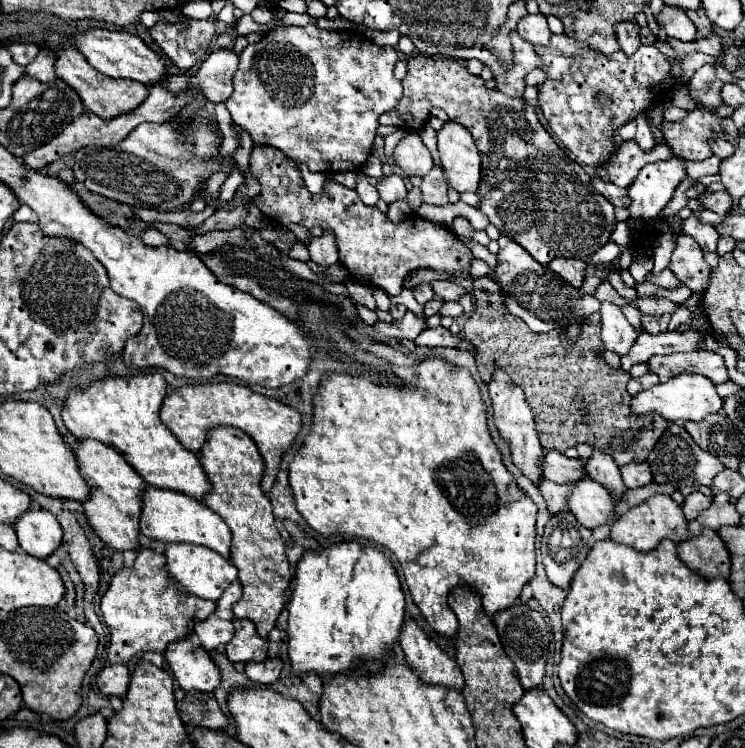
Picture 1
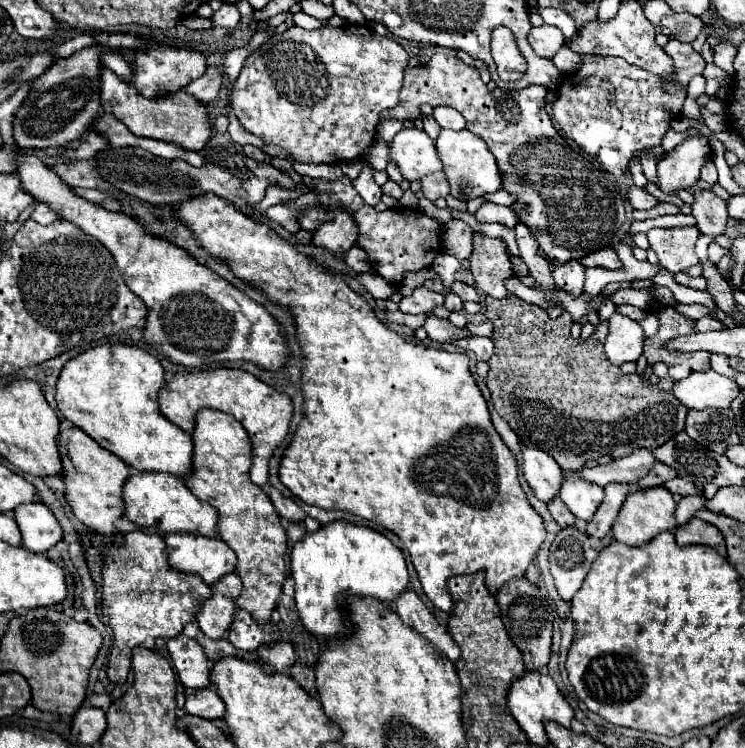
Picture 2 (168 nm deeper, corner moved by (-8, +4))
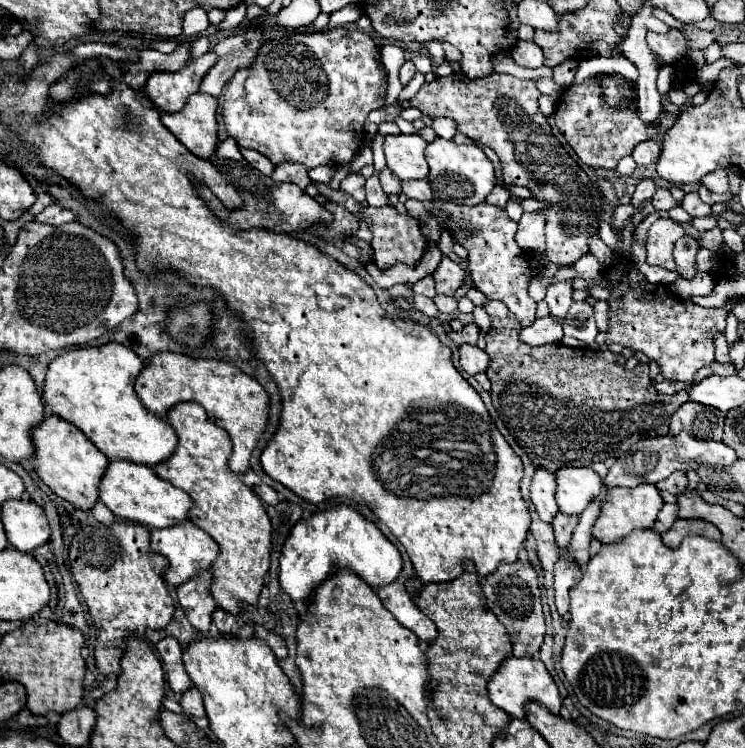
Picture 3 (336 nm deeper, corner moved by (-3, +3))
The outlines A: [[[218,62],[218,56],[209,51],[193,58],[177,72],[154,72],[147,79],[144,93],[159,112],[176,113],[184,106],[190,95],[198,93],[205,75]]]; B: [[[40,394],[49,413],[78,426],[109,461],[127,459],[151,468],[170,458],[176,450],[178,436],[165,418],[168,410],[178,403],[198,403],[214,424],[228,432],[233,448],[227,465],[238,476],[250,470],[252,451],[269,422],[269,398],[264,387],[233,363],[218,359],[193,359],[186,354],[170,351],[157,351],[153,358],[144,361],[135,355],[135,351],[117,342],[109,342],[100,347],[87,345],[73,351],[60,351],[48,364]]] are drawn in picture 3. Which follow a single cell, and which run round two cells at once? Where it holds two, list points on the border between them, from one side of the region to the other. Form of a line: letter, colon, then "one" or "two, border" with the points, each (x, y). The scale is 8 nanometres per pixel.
A: one
B: two, border (145, 361), (133, 382), (133, 389), (150, 412), (164, 418)

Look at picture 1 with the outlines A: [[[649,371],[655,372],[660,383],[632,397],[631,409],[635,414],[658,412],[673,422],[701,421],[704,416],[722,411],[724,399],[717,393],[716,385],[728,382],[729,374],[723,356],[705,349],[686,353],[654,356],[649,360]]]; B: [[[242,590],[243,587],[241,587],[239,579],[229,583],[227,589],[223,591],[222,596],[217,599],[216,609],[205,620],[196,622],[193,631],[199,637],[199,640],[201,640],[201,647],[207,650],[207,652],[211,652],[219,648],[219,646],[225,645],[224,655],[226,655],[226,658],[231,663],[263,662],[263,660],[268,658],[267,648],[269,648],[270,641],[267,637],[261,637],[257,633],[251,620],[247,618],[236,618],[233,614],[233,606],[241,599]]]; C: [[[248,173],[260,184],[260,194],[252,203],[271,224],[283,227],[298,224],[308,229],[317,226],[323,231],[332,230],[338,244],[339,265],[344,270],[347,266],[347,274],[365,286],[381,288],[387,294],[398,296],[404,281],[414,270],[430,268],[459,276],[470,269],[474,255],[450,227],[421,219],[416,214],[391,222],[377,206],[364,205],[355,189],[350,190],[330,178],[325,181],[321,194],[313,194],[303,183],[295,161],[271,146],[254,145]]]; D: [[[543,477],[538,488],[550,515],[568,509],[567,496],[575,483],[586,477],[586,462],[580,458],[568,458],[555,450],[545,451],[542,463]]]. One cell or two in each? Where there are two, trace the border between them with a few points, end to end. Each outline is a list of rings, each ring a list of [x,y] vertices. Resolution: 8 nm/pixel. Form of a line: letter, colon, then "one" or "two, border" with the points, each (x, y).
A: two, border (660, 383), (678, 373), (690, 372), (705, 375), (716, 384)
B: two, border (234, 617), (232, 620), (234, 631), (226, 645)
C: one
D: two, border (544, 479), (546, 478), (556, 483), (574, 483)

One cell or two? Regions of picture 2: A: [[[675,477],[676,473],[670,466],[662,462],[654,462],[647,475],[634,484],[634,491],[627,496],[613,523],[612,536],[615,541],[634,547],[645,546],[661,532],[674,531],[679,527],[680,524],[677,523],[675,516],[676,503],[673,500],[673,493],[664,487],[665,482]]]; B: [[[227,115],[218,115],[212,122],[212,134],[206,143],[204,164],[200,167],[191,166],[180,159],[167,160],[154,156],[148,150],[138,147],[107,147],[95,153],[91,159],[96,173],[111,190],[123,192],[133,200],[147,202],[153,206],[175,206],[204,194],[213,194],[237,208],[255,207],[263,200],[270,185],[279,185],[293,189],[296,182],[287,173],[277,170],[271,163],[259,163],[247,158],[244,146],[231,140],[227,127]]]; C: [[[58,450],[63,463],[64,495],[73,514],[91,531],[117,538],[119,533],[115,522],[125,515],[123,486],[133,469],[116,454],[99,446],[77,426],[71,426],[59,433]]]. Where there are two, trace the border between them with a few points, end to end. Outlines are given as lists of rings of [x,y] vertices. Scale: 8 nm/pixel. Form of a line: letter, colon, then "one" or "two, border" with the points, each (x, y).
A: two, border (663, 485), (649, 487), (635, 488)
B: one
C: one

